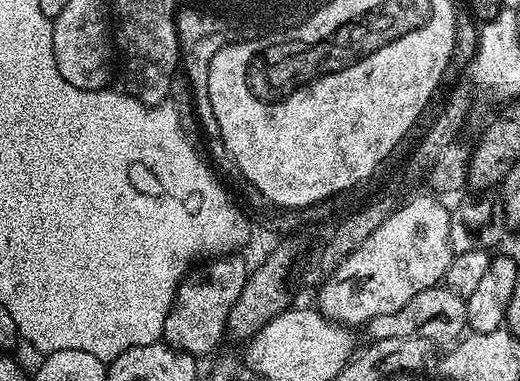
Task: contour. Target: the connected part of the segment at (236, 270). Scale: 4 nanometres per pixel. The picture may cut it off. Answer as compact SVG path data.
M215 255L188 269L166 313L162 340L196 359L202 358L202 353L213 352L219 340L224 340L229 311L233 311L233 303L237 303L241 296L241 287L245 287L248 272L249 265L239 255Z

